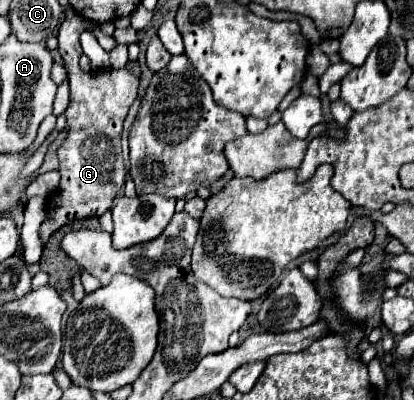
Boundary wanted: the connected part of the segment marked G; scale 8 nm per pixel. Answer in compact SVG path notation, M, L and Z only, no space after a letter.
M73 16L61 22L59 26L59 54L63 58L63 66L69 76L71 88L71 104L65 112L67 118L67 140L57 148L59 156L59 186L49 196L45 220L39 228L41 244L47 244L53 232L63 228L73 220L83 218L99 218L107 210L111 210L115 196L121 192L127 170L121 150L121 134L123 122L133 100L139 94L139 78L129 70L99 70L99 72L83 72L79 68L81 44L79 36L85 32L85 20L81 16Z

